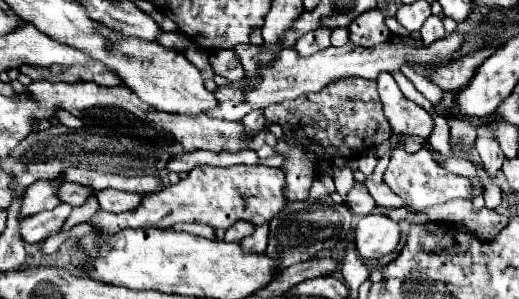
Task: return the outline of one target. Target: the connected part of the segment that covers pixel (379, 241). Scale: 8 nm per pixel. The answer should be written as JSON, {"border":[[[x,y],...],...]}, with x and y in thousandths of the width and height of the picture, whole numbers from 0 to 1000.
{"border":[[[740,716],[697,722],[686,756],[686,836],[697,863],[736,863],[771,809],[771,756]]]}

